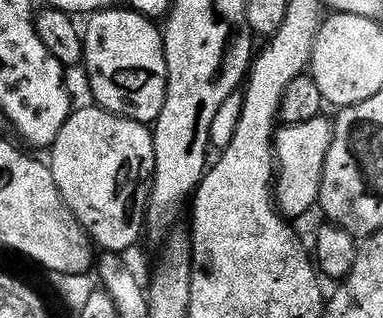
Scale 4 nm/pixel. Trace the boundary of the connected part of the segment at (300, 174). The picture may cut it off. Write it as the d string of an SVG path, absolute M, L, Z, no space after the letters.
M320 114L296 124L280 123L275 129L277 203L284 216L303 216L318 205L323 182L325 154L332 141L331 120Z

